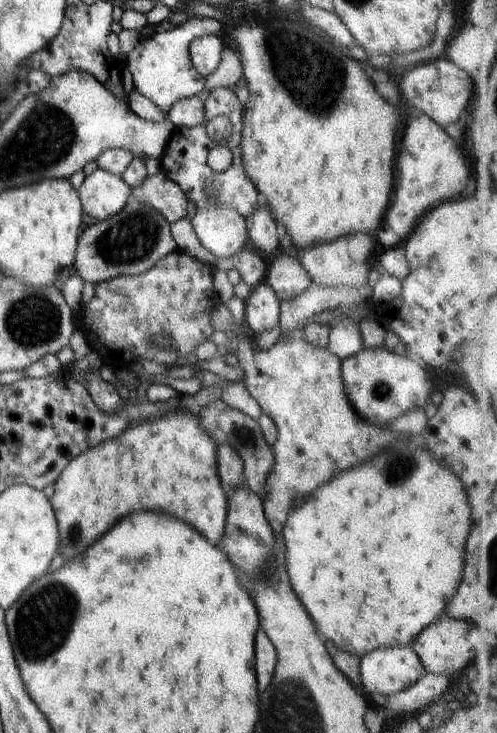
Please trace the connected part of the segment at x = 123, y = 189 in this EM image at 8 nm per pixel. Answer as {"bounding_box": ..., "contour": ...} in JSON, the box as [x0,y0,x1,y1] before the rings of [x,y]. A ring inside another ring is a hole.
{"bounding_box":[77,169,132,221],"contour":[[[96,169],[85,176],[77,191],[84,212],[103,221],[124,210],[132,189],[120,176]]]}

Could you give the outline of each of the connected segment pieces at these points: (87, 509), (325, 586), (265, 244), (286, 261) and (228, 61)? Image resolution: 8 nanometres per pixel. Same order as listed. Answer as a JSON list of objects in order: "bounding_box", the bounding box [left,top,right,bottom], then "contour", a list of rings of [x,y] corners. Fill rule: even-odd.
[{"bounding_box":[49,410,228,560],"contour":[[[180,410],[162,414],[158,420],[150,420],[138,426],[132,424],[128,430],[124,430],[124,434],[120,434],[114,440],[108,440],[77,456],[60,473],[54,484],[54,494],[49,500],[58,523],[58,536],[60,536],[58,549],[62,548],[64,558],[70,560],[82,554],[118,518],[144,508],[164,510],[170,516],[176,516],[192,524],[200,534],[212,540],[212,544],[218,544],[224,536],[228,516],[228,501],[222,489],[223,482],[218,476],[216,464],[218,442],[218,435],[210,435],[200,426],[199,416],[194,416],[190,412],[184,414]]]},{"bounding_box":[283,435,472,658],"contour":[[[414,435],[414,438],[404,438],[404,442],[394,442],[390,444],[384,452],[378,452],[370,460],[352,466],[340,476],[334,476],[328,484],[322,484],[308,497],[306,502],[298,508],[291,506],[288,520],[283,526],[283,544],[285,545],[285,567],[286,572],[290,574],[289,582],[292,582],[294,592],[298,594],[300,602],[304,604],[306,612],[310,618],[316,622],[316,626],[322,630],[320,633],[326,640],[332,644],[336,642],[338,650],[362,658],[368,652],[374,652],[382,646],[394,648],[398,645],[411,645],[412,641],[428,625],[434,624],[445,612],[448,600],[456,594],[458,582],[462,580],[462,568],[464,568],[464,544],[472,526],[470,512],[464,510],[464,486],[460,478],[456,478],[436,456],[428,450],[424,444],[423,435]]]},{"bounding_box":[245,206,278,255],"contour":[[[266,206],[256,208],[245,218],[248,233],[248,244],[263,255],[276,252],[278,249],[278,226]]]},{"bounding_box":[264,252,312,302],"contour":[[[286,252],[274,258],[264,279],[282,302],[294,300],[312,284],[308,271],[301,265],[299,259]]]},{"bounding_box":[205,48,243,90],"contour":[[[224,48],[218,68],[205,78],[206,90],[214,90],[218,87],[232,87],[243,77],[241,57],[236,49]]]}]

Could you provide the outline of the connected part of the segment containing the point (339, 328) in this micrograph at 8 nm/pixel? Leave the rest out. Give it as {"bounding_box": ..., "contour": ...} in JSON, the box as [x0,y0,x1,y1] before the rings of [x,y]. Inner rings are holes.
{"bounding_box":[328,320,364,360],"contour":[[[340,320],[336,322],[336,326],[329,328],[328,350],[338,356],[340,360],[354,356],[364,348],[364,340],[362,340],[359,323],[355,320]]]}

